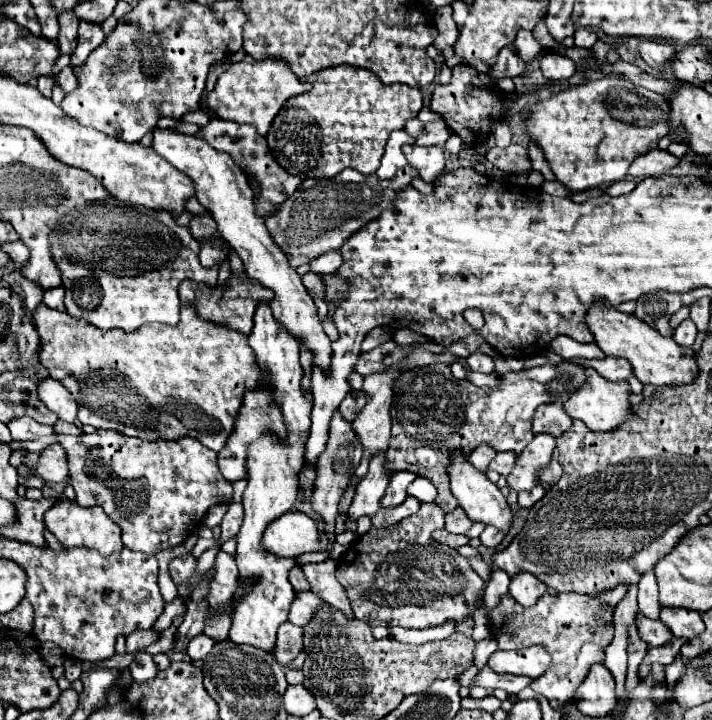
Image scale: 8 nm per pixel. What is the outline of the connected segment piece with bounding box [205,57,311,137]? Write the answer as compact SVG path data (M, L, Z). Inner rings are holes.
M245 57L239 63L233 63L219 79L215 89L207 95L205 105L225 121L235 123L249 123L255 125L259 135L267 135L275 115L285 105L285 101L293 95L301 95L311 91L309 83L301 83L299 77L291 75L291 69L283 61L255 61L251 57Z

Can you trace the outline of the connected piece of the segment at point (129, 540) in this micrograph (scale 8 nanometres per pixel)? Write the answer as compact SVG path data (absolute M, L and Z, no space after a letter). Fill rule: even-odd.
M99 429L95 431L93 435L77 435L77 437L69 437L69 435L57 435L59 437L59 445L65 449L67 453L67 467L69 467L69 481L75 489L75 501L83 507L91 507L91 505L99 505L103 507L103 511L121 527L121 535L123 535L123 545L129 547L131 551L141 551L141 553L147 553L147 555L157 555L159 551L165 551L169 547L175 547L179 545L181 541L185 541L189 535L193 535L199 525L203 523L203 517L207 513L207 509L211 505L219 505L219 503L229 503L231 499L231 483L227 479L221 479L221 473L219 473L219 479L211 479L213 473L217 475L217 455L203 447L197 439L191 439L191 437L183 437L179 441L143 441L143 439L137 439L137 437L127 437L119 431L107 431L107 429Z

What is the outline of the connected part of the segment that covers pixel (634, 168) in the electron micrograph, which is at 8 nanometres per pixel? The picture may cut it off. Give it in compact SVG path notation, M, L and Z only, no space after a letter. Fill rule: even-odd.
M651 149L645 155L639 155L635 163L631 163L631 177L651 177L651 175L661 175L673 169L679 163L677 157L673 157L669 151L663 149Z

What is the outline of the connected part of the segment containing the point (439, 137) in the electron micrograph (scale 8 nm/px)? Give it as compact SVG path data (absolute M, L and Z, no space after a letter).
M443 119L439 121L433 121L433 123L427 123L421 137L417 139L417 145L419 147L429 147L429 145L443 145L447 139L449 139L451 131L447 127L447 123Z

